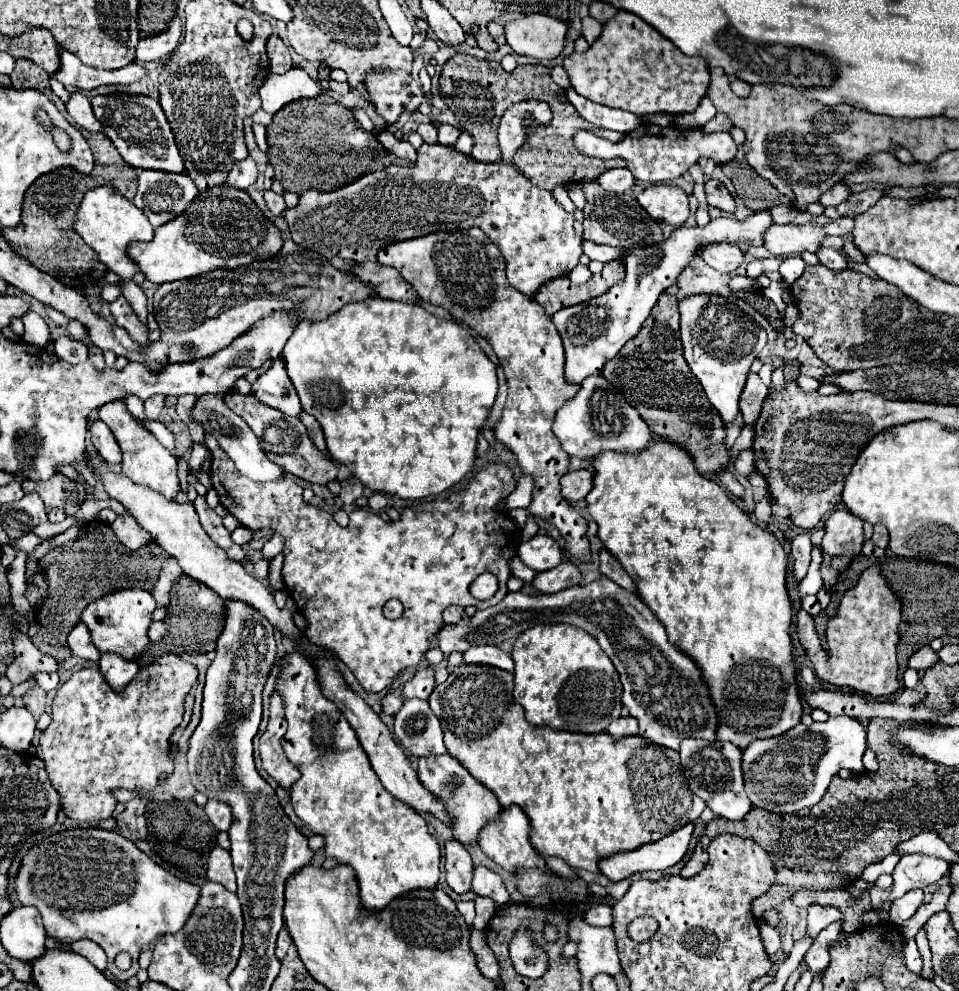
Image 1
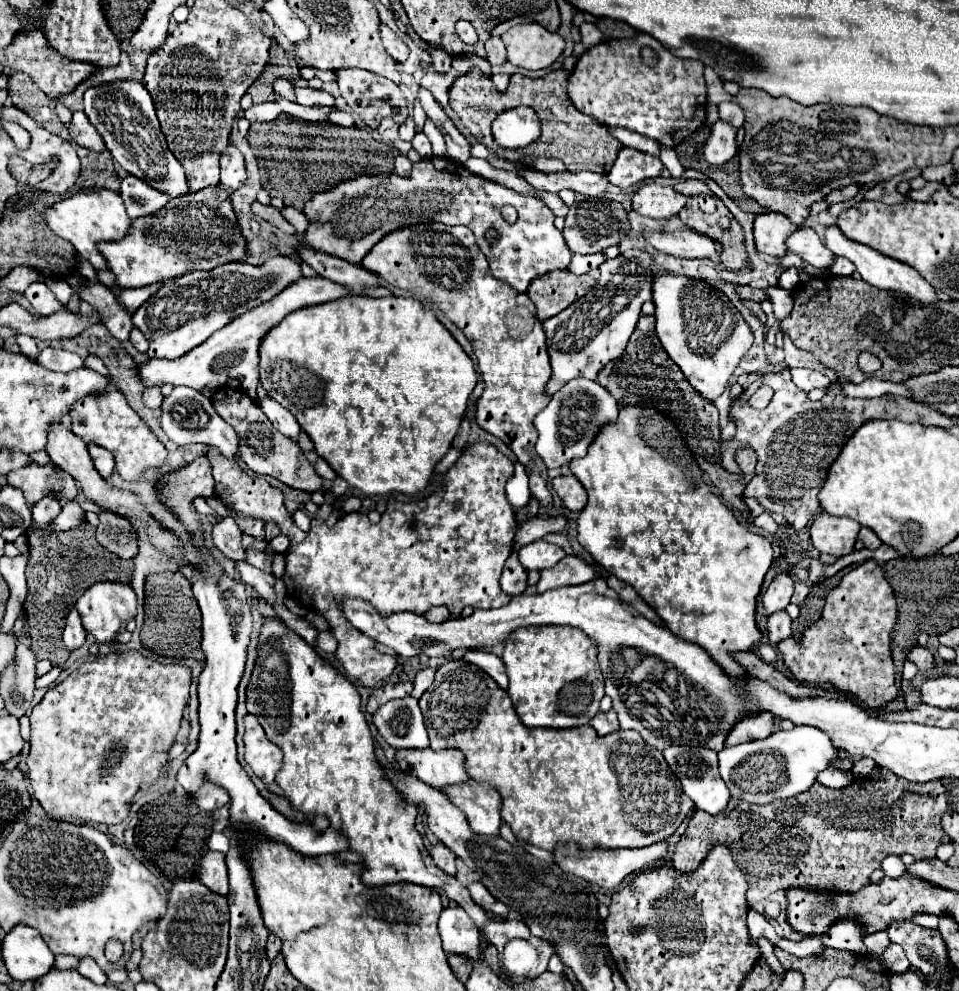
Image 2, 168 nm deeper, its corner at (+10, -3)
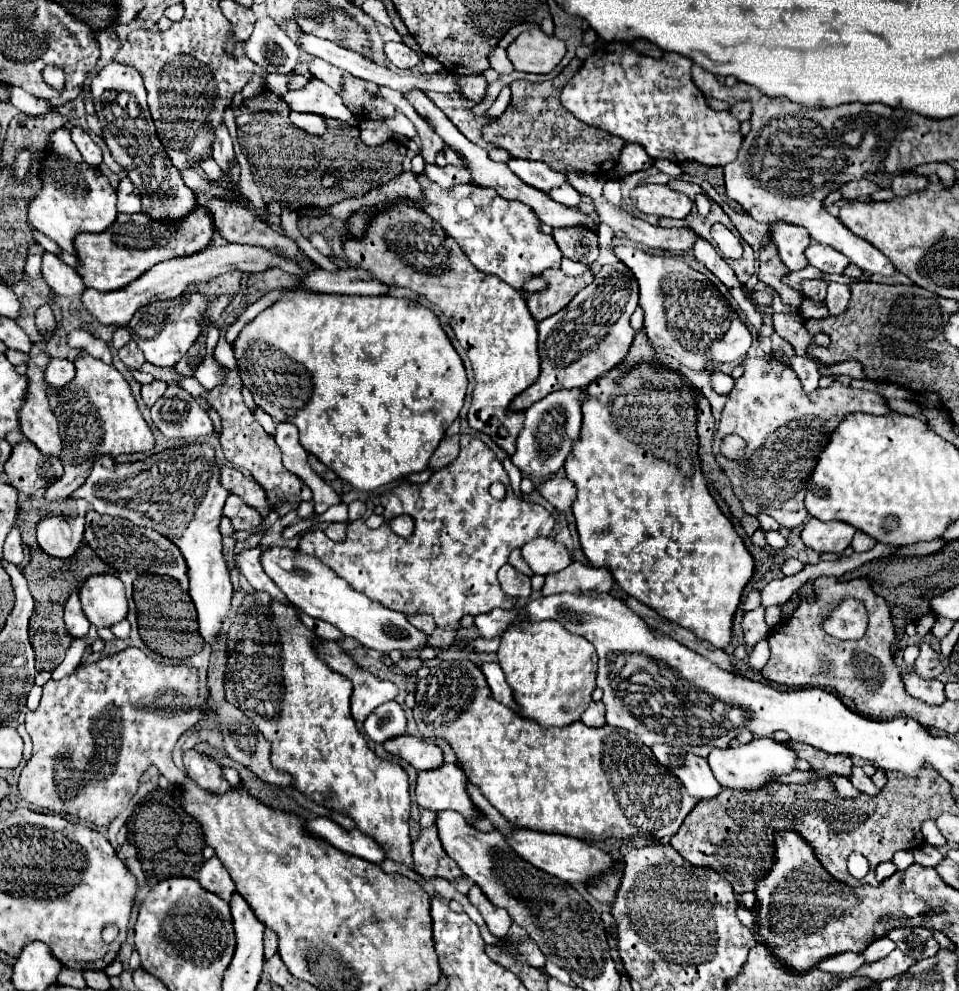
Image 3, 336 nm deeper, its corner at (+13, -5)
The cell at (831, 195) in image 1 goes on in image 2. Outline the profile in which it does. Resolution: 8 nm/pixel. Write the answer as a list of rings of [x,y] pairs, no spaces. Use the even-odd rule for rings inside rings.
[[[848,185],[844,189],[836,189],[832,193],[826,195],[826,201],[832,205],[832,203],[842,203],[842,201],[850,201],[854,199],[856,195],[860,193],[860,185]]]

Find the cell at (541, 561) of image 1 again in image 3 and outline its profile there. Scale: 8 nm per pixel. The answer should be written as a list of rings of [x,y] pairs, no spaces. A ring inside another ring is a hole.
[[[539,537],[529,541],[521,549],[521,555],[525,563],[533,569],[533,573],[539,573],[539,575],[555,573],[559,569],[565,569],[571,563],[571,555],[567,547],[549,537]]]

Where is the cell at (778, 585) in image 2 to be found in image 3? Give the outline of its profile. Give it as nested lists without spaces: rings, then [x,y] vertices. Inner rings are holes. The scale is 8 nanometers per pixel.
[[[757,607],[749,613],[745,613],[743,617],[743,635],[745,635],[745,643],[749,649],[755,647],[755,643],[769,631],[767,623],[765,623],[765,607]]]

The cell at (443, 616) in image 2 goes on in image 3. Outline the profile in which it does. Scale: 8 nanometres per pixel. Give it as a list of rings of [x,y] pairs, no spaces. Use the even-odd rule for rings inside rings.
[[[417,613],[417,615],[409,615],[407,619],[409,619],[409,621],[417,627],[417,629],[421,629],[421,631],[425,631],[425,633],[433,633],[433,631],[437,629],[433,615],[423,615],[423,613]]]

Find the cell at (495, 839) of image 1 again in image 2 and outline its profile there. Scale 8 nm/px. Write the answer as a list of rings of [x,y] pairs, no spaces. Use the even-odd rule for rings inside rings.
[[[468,779],[468,783],[458,783],[456,787],[444,787],[442,793],[448,795],[448,799],[466,813],[474,833],[498,835],[502,817],[500,795],[496,789]]]

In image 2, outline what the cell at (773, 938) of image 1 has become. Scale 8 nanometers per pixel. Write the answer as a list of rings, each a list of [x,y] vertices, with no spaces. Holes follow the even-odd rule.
[[[762,937],[758,942],[758,946],[761,955],[768,959],[768,963],[778,971],[778,975],[784,975],[784,969],[782,969],[780,963],[774,959],[774,945],[768,939]]]

